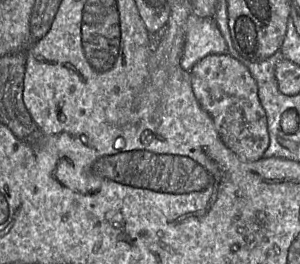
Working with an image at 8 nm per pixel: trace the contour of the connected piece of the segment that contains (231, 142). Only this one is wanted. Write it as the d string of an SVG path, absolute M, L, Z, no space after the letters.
M211 54L199 60L190 70L194 95L200 106L211 116L222 142L243 161L257 161L269 146L266 112L259 97L258 87L248 68L230 54Z

